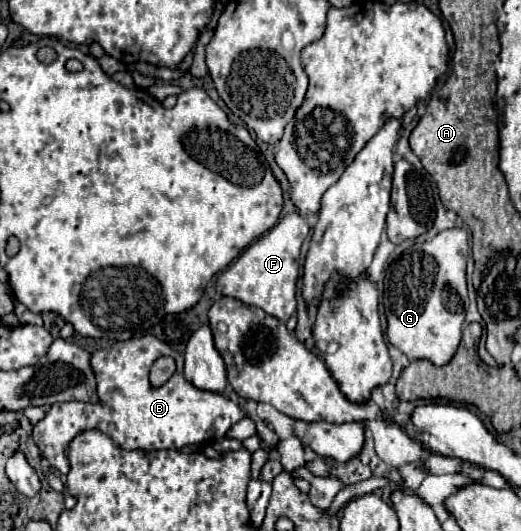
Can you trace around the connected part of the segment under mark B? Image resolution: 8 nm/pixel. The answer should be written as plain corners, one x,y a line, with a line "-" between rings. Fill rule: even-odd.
141,336
141,338
133,338
127,342
117,342
113,348
109,350
99,350
93,354
91,358
95,376
97,376
97,396
99,402
97,404
89,404
89,402
63,402
63,404
53,404
47,414
33,426
33,440
39,446
41,454
47,458
47,462
51,466
55,466
63,476
69,472
69,460
65,450
69,448
71,440
85,432
85,430
93,430
99,428
103,434
107,434
115,446
127,448
127,450
177,450
183,448
187,444
203,444
203,442
215,442
219,438
225,436
225,432
239,422
245,414
243,410
231,402
229,398
225,398
223,394
215,394
215,392
203,392
197,390
193,384
189,384
183,378
183,356
179,352
175,352
173,348
169,348
165,342
161,342
155,336
-
159,356
171,356
177,362
177,370
175,374
159,388
153,388
149,382
149,368
153,366
153,362

